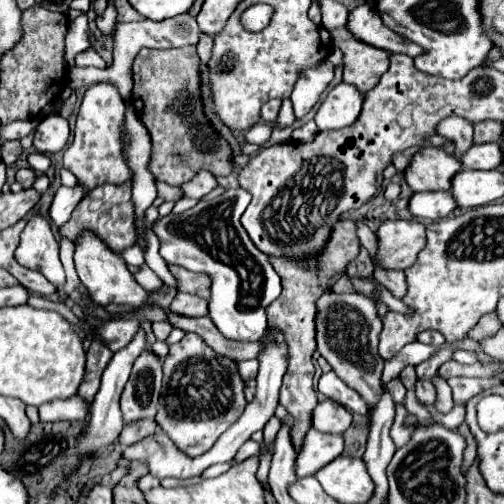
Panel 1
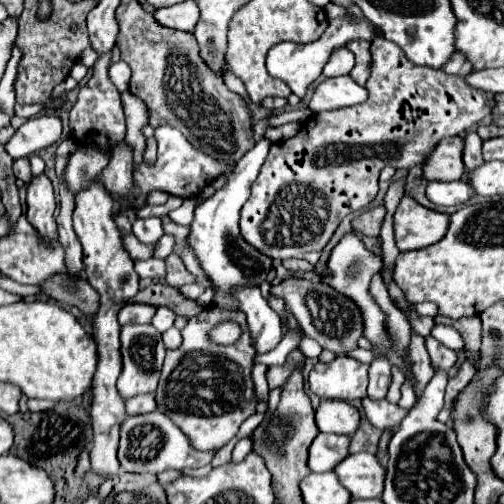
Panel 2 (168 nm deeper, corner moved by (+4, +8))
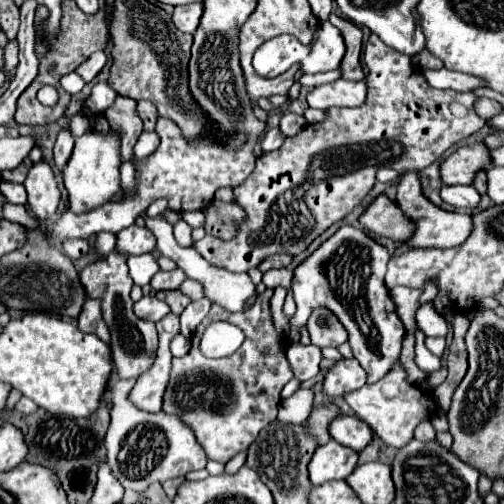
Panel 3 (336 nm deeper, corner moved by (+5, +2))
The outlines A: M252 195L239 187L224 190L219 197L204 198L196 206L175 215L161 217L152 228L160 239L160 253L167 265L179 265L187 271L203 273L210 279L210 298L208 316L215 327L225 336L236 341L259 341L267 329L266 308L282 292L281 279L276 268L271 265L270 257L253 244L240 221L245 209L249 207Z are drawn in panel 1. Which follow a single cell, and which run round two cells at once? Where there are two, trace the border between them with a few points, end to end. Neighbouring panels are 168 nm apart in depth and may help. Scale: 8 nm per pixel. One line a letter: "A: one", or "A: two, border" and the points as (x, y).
A: one

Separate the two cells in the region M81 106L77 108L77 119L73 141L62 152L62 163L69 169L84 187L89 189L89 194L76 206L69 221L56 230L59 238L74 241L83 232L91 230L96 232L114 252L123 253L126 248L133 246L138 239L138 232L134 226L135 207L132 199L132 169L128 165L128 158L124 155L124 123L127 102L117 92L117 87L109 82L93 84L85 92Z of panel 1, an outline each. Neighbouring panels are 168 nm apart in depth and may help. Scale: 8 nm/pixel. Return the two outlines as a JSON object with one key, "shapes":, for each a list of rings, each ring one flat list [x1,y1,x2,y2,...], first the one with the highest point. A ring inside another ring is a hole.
{"shapes":[[[109,82,93,84,85,92,81,106,77,108,77,119,73,141,62,152,62,163,89,191,99,185,123,184,132,179,132,169,124,155,124,123,127,102]],[[132,179,118,185,106,183,91,190,76,206,71,219,56,232,59,238,74,241,83,230,91,230,96,232,114,252,123,253,126,248,130,248,137,242,138,232,134,226,135,217]]]}

